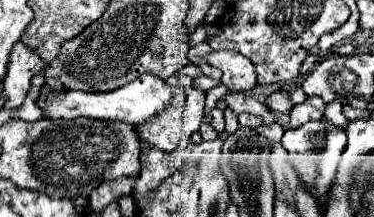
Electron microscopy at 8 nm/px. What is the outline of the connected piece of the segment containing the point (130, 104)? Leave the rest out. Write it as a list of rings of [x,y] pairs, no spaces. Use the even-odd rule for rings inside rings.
[[[142,75],[134,79],[132,83],[118,87],[108,93],[84,93],[84,91],[62,91],[62,93],[50,93],[46,87],[40,91],[38,105],[44,109],[44,115],[50,119],[76,119],[76,117],[88,117],[88,119],[102,119],[102,121],[122,121],[130,125],[142,125],[142,121],[148,121],[150,117],[156,117],[170,105],[172,97],[180,91],[180,87],[172,87],[160,77],[154,75]]]

